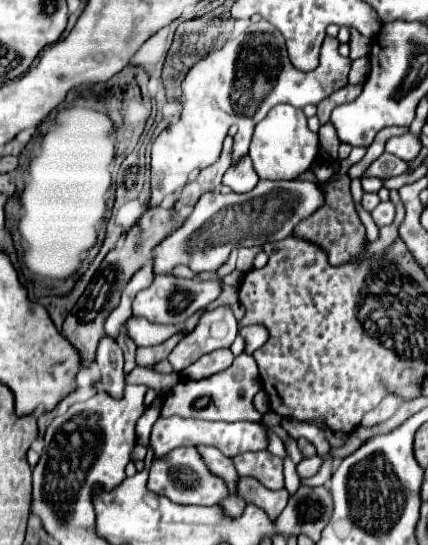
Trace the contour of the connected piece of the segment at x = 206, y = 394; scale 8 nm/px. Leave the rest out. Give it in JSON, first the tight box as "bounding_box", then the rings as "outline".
{"bounding_box":[161,354,261,422],"outline":[[[241,354],[235,362],[209,378],[203,380],[181,380],[167,396],[161,408],[161,416],[183,416],[183,418],[201,418],[201,420],[221,420],[221,422],[261,422],[261,414],[253,406],[253,396],[261,390],[259,370],[249,354]]]}

